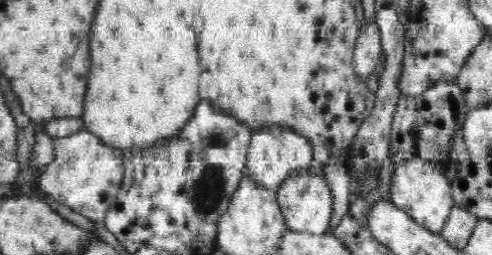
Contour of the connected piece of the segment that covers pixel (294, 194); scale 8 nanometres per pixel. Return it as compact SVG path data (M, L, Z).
M309 170L286 179L277 190L277 201L290 231L322 235L329 232L334 201L325 176Z

